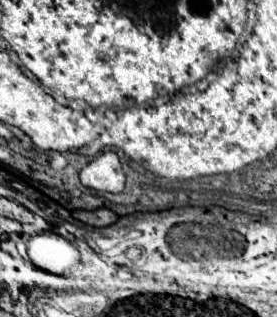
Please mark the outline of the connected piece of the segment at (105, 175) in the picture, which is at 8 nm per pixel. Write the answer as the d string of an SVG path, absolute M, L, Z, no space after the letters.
M113 151L99 153L79 173L81 183L99 193L121 193L125 185L125 173L119 157Z

